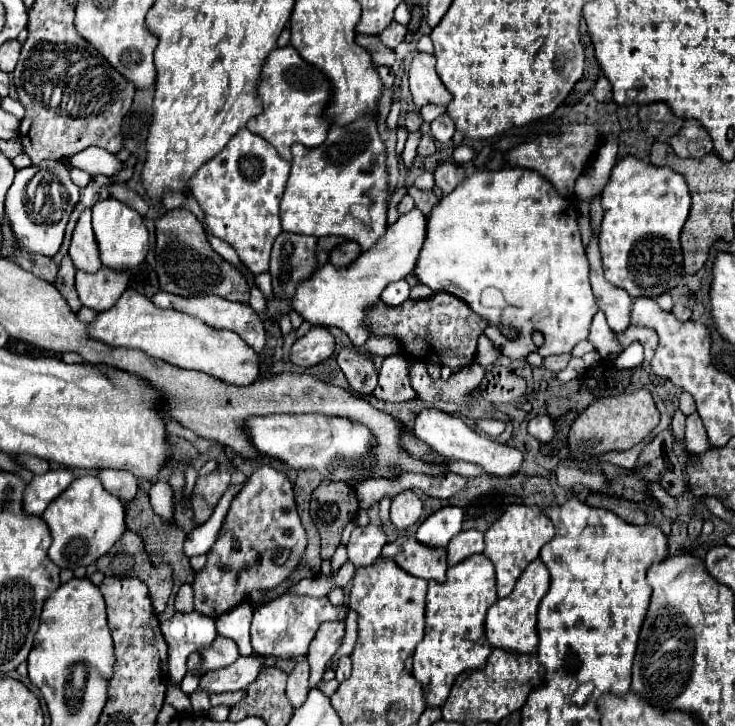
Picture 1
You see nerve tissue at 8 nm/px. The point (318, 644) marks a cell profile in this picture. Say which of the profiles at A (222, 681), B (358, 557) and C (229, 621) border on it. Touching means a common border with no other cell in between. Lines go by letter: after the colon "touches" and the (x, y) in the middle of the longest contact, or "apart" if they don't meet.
A: apart
B: apart
C: apart

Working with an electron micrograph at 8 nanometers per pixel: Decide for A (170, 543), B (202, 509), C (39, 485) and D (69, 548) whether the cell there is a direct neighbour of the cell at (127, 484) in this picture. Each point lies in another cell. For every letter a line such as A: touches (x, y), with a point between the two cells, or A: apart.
A: touches (133, 497)
B: apart
C: apart
D: touches (105, 488)

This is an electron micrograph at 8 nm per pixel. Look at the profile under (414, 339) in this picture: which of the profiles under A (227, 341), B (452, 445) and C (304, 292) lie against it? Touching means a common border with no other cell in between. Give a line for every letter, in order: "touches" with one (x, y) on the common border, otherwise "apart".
A: apart
B: apart
C: touches (366, 317)

